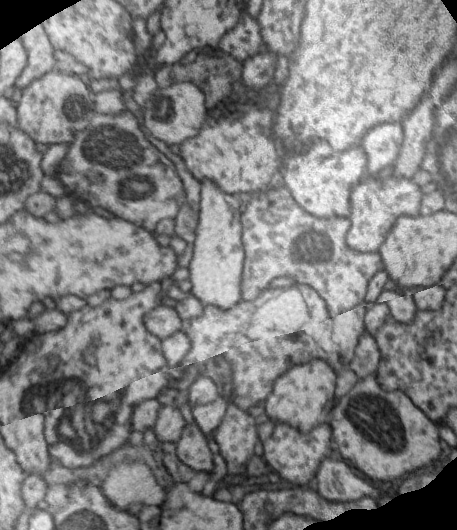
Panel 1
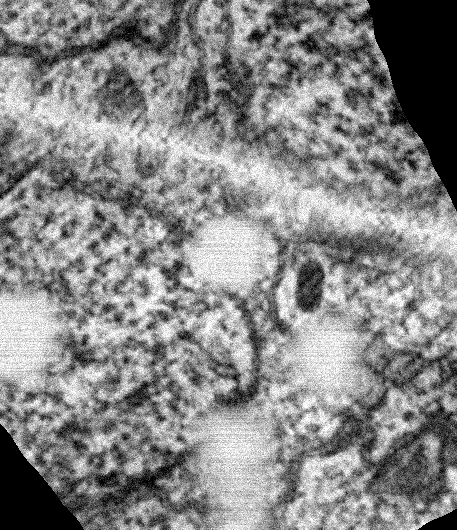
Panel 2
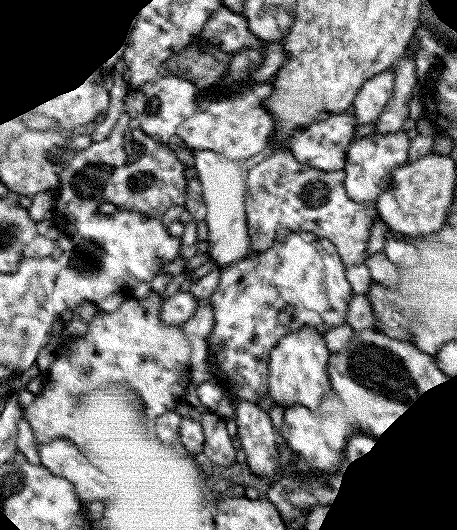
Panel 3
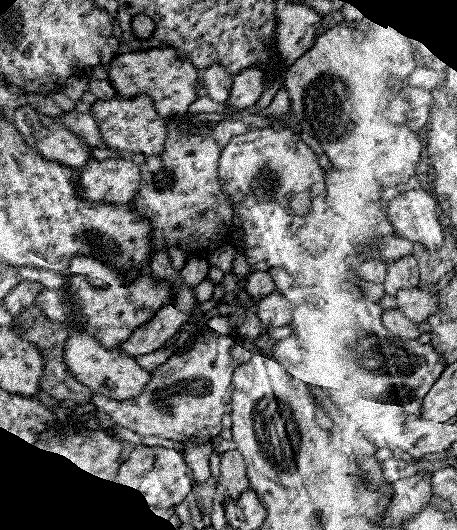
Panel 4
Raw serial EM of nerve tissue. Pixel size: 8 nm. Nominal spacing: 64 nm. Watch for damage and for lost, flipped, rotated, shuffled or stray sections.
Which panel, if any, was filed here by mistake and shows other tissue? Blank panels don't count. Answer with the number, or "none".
2

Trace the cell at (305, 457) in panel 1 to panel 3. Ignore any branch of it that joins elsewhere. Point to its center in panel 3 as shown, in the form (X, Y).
(319, 442)

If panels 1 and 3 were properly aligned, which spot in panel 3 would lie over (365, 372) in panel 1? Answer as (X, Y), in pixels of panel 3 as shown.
(357, 326)

